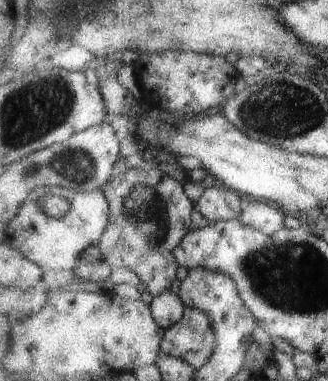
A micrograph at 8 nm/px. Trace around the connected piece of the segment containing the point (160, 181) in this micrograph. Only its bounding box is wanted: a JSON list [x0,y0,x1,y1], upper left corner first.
[97,166,196,296]

